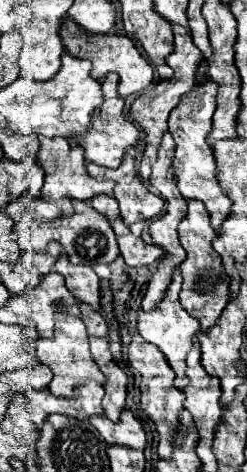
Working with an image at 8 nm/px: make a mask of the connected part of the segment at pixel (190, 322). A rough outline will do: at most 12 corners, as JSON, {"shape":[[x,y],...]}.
{"shape":[[181,273],[165,299],[139,311],[139,333],[163,351],[175,387],[187,387],[185,357],[199,323],[181,307]]}

